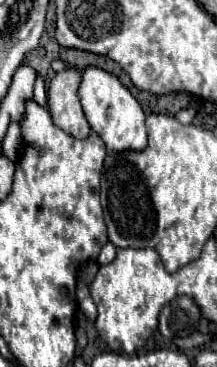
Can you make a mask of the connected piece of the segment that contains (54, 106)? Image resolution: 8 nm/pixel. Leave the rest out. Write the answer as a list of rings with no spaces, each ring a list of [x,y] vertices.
[[[66,69],[56,73],[48,87],[48,109],[54,125],[76,139],[88,139],[92,129],[84,119],[84,109],[78,97],[80,73],[76,69]]]

